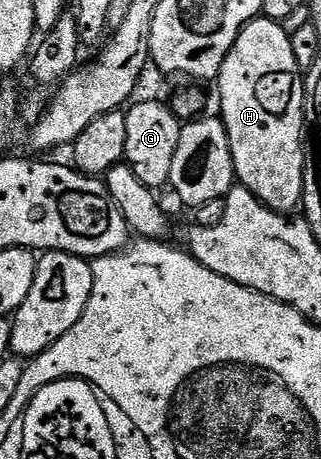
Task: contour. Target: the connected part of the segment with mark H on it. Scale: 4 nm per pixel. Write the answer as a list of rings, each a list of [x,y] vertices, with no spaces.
[[[258,18],[253,20],[239,34],[231,46],[227,58],[221,67],[221,74],[215,81],[215,87],[221,91],[220,119],[225,122],[227,138],[231,146],[233,170],[240,187],[251,190],[271,210],[282,214],[298,211],[305,195],[305,158],[303,133],[305,122],[305,77],[303,64],[297,61],[297,52],[276,20]]]

